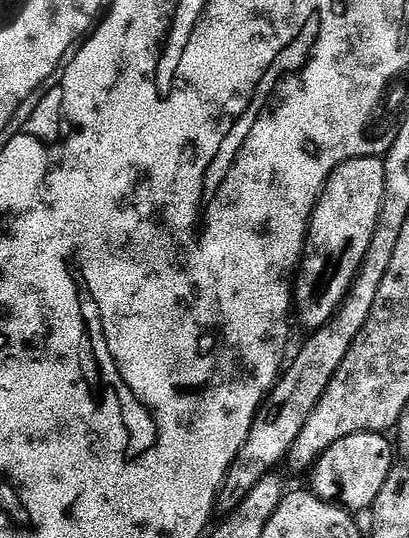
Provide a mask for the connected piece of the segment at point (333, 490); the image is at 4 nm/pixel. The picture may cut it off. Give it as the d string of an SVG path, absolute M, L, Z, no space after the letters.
M354 433L333 443L333 447L329 447L329 451L325 451L315 462L310 474L310 488L322 501L341 505L348 511L370 510L377 495L381 495L381 487L385 487L385 479L389 479L393 464L393 445L387 439L382 433Z

